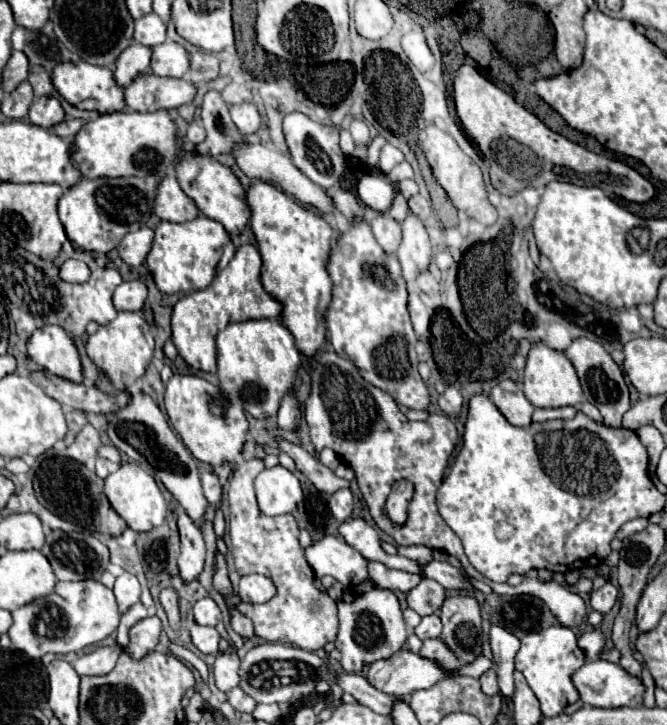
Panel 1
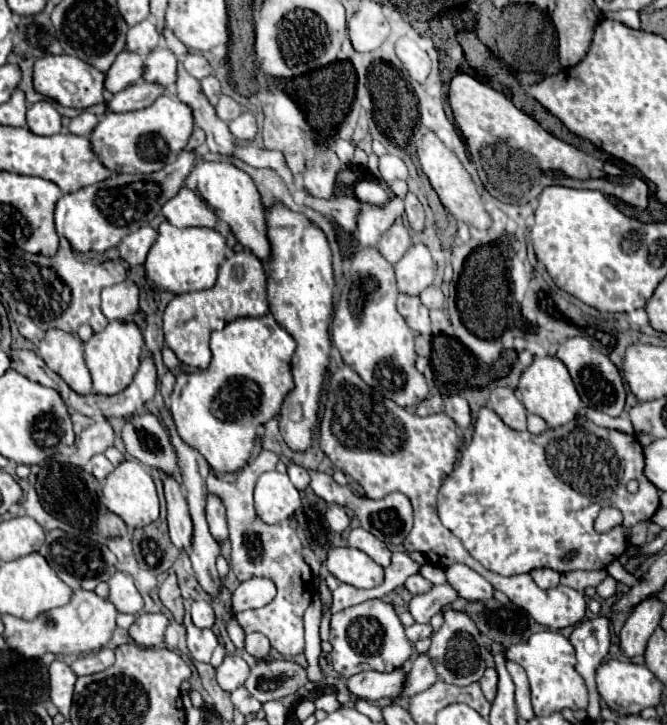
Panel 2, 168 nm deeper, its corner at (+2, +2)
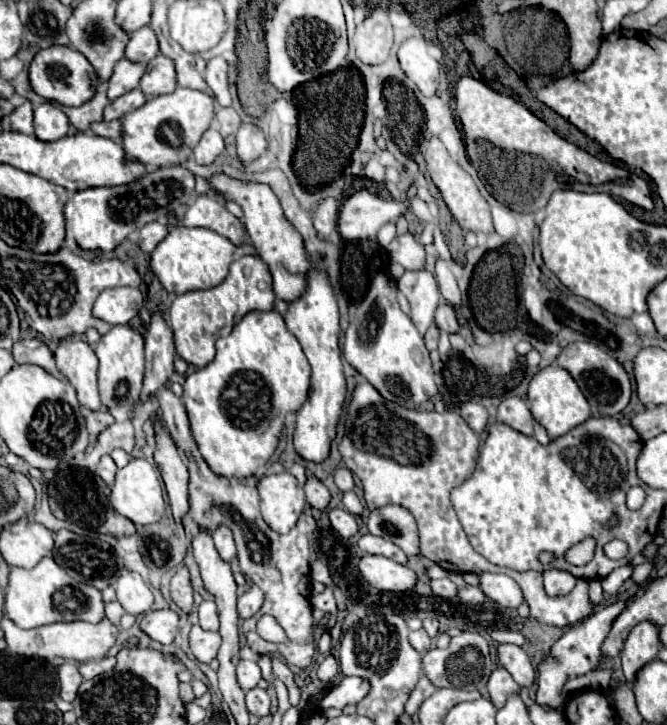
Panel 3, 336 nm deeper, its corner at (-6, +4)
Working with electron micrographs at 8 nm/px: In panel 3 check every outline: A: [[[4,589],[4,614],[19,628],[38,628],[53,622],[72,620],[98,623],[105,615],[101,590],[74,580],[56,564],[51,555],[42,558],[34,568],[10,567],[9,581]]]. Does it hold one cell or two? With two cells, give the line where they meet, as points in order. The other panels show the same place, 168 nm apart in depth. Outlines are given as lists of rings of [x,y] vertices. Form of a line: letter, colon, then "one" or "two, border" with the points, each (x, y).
A: one

